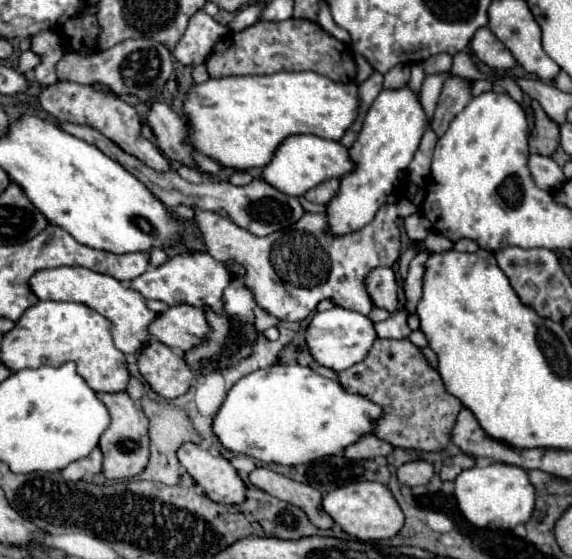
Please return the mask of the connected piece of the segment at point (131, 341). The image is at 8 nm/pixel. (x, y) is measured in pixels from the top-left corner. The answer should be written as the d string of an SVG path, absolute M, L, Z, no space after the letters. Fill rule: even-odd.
M53 267L53 269L41 269L29 279L29 289L35 293L41 301L77 301L93 311L101 313L103 317L109 319L111 323L111 335L115 341L115 347L123 353L137 353L145 341L149 339L147 335L147 325L155 319L155 313L147 309L143 297L133 291L131 287L119 283L117 279L109 275L95 273L87 267Z

